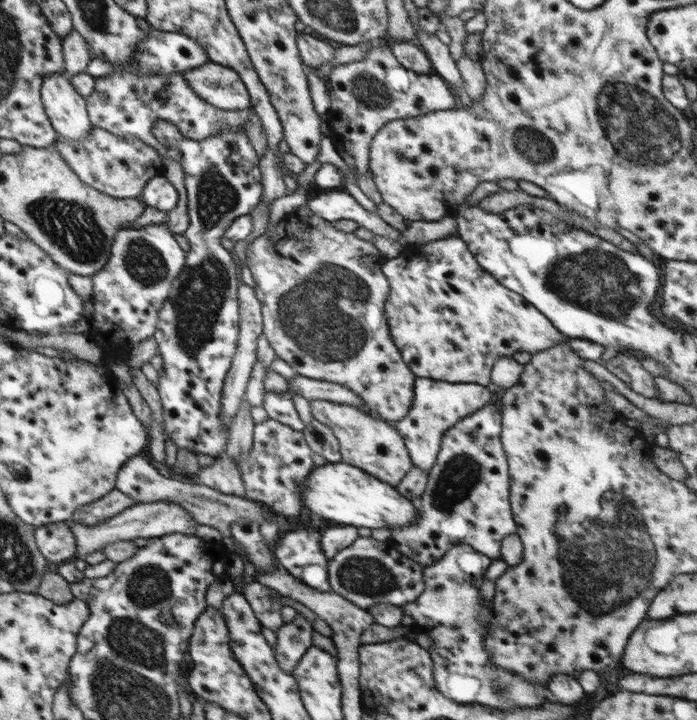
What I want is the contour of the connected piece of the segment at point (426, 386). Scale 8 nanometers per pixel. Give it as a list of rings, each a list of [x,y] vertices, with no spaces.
[[[415,378],[414,403],[408,415],[394,426],[402,435],[414,467],[429,470],[434,466],[440,452],[442,435],[462,418],[486,407],[492,400],[492,392],[480,384],[454,385],[428,378]]]

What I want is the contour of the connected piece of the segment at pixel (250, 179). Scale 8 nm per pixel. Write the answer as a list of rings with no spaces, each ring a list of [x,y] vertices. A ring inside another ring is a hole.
[[[220,130],[217,136],[205,140],[186,140],[182,150],[182,170],[185,175],[185,187],[188,198],[190,226],[183,235],[190,242],[186,253],[185,266],[180,272],[158,312],[158,324],[153,337],[158,343],[158,353],[164,360],[163,377],[158,380],[164,418],[164,429],[178,446],[194,453],[222,455],[228,443],[229,428],[222,428],[220,402],[225,377],[230,371],[231,362],[238,349],[240,326],[238,286],[242,283],[234,256],[222,246],[221,238],[226,228],[239,216],[250,215],[261,201],[262,188],[260,157],[250,145],[246,130],[230,132]]]

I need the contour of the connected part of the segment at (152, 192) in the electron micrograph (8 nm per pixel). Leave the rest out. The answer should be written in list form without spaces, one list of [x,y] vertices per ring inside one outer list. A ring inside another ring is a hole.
[[[164,173],[150,178],[144,185],[140,200],[145,206],[153,206],[165,213],[170,212],[178,202],[178,192],[164,177]]]

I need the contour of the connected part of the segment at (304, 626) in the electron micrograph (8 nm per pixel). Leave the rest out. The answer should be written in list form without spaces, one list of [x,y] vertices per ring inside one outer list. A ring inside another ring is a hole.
[[[301,613],[276,629],[275,657],[286,673],[293,672],[300,658],[312,646],[313,628]]]

